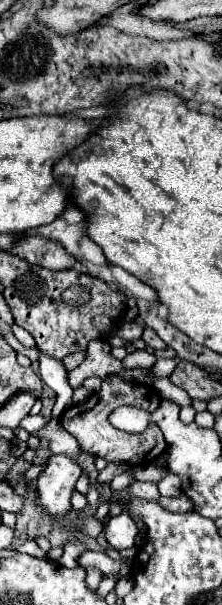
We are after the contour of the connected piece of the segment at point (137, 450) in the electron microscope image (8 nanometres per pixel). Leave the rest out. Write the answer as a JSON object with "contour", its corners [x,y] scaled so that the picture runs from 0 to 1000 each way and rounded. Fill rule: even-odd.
{"contour":[[[500,623],[464,626],[464,636],[437,650],[419,650],[392,663],[347,669],[320,669],[284,686],[275,686],[275,702],[293,702],[293,709],[365,732],[365,742],[419,752],[455,752],[482,762],[554,762],[581,769],[626,769],[644,762],[689,765],[698,755],[734,752],[752,734],[725,709],[698,699],[671,699],[671,706],[644,716],[554,716],[536,709],[518,709],[491,699],[491,683],[536,673],[536,669],[626,669],[662,679],[680,679],[671,673],[653,673],[653,643],[644,636],[617,633],[554,633],[554,630],[500,630]]]}

